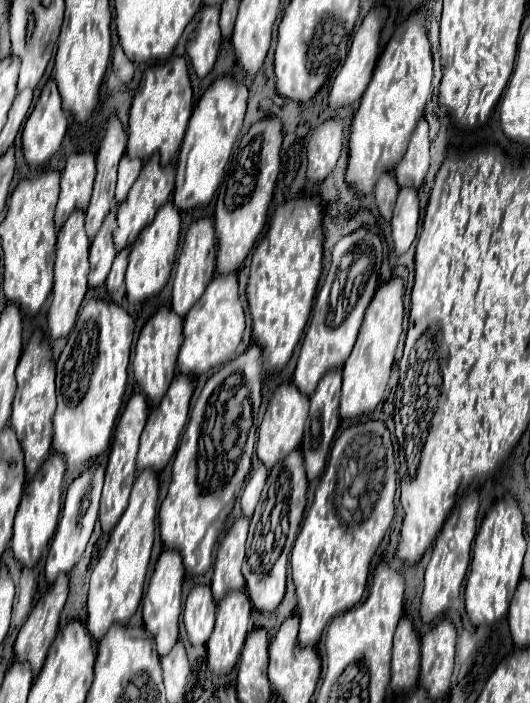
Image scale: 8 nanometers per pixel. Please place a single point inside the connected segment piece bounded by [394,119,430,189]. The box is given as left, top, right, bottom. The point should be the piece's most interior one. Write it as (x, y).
(411, 171)

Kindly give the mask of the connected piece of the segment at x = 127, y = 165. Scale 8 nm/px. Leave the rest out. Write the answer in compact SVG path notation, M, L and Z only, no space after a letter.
M128 155L122 157L120 167L118 167L118 185L116 185L116 199L118 201L126 199L130 187L138 179L140 169L142 169L142 161L140 159L130 159Z

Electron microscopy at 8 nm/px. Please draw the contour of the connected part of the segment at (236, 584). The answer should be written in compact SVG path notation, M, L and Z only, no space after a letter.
M240 517L224 535L214 563L212 575L212 595L218 603L228 591L244 589L242 577L242 561L246 557L246 537L248 537L248 519Z

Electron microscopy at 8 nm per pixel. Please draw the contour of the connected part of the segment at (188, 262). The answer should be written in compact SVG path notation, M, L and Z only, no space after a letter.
M204 217L204 219L198 219L190 225L186 239L184 239L184 245L182 245L182 253L178 257L178 267L176 267L176 275L174 275L174 289L172 289L172 309L180 317L184 317L190 311L190 307L204 293L204 287L208 287L208 283L214 275L214 259L216 259L214 223L212 223L212 219Z

